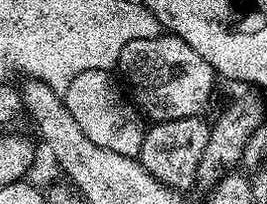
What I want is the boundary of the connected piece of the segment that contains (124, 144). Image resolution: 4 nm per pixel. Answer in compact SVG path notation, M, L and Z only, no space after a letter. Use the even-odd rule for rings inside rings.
M106 69L82 71L82 75L78 75L74 83L70 83L70 87L62 96L78 127L82 127L86 136L92 142L98 143L98 147L106 147L106 151L115 151L117 155L139 158L146 125L135 104L125 94L125 98L120 94L112 75Z

